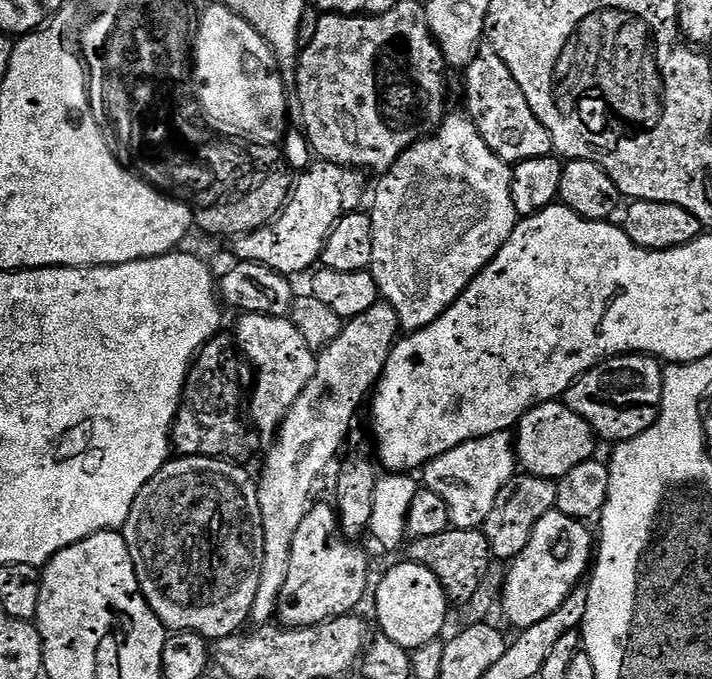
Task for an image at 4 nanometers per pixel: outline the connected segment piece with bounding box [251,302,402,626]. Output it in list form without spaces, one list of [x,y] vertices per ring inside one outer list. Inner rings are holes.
[[[378,302],[366,314],[347,321],[337,340],[317,355],[314,378],[298,402],[294,402],[275,437],[276,445],[264,460],[264,473],[258,476],[264,527],[264,565],[251,615],[253,621],[257,620],[257,625],[267,625],[271,621],[268,619],[277,615],[280,593],[284,591],[292,568],[292,546],[308,517],[313,503],[312,491],[320,475],[331,466],[332,459],[334,464],[341,455],[340,447],[352,428],[352,419],[363,404],[365,407],[401,332],[398,314],[386,302]]]

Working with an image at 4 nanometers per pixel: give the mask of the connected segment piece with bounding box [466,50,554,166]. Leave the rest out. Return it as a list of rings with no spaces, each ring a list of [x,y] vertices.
[[[484,50],[466,69],[468,75],[468,108],[467,115],[476,123],[476,129],[482,134],[482,138],[509,166],[521,164],[523,160],[530,158],[542,158],[553,155],[552,139],[542,126],[542,122],[530,110],[530,102],[526,102],[526,94],[514,82],[514,74],[498,58],[498,54],[491,50]]]

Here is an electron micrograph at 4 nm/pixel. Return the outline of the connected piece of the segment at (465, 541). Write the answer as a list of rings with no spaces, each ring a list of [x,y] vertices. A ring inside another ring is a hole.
[[[453,527],[442,534],[434,534],[434,538],[413,539],[411,543],[407,545],[407,559],[413,564],[426,566],[426,570],[433,572],[444,587],[449,601],[456,603],[457,600],[457,605],[460,606],[470,602],[470,598],[477,593],[478,586],[494,562],[490,542],[483,530]]]

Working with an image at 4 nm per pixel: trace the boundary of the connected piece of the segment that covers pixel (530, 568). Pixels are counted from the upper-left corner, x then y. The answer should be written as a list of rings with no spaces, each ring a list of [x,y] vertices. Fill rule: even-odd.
[[[555,510],[548,512],[538,522],[538,526],[534,526],[534,534],[526,550],[522,550],[522,554],[511,561],[504,577],[502,611],[504,610],[505,618],[516,627],[516,630],[532,628],[538,622],[542,622],[542,618],[554,614],[554,610],[563,606],[568,595],[585,579],[594,560],[594,536],[593,533],[592,536],[588,533],[588,528],[587,523]]]

